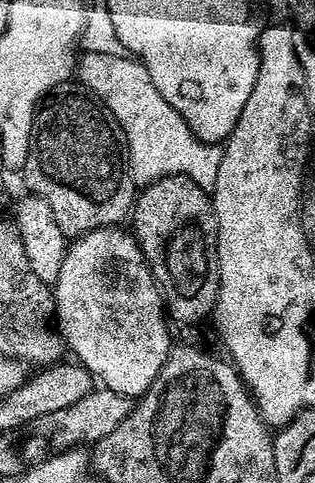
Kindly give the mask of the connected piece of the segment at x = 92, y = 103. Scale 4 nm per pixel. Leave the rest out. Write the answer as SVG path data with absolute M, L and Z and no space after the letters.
M80 82L58 84L41 101L37 115L33 117L33 136L30 138L30 152L23 175L29 187L26 189L51 206L51 214L55 214L55 222L59 222L59 230L63 230L66 238L76 238L96 228L120 225L121 219L132 213L139 191L129 170L126 140L119 122L115 122L107 105Z

